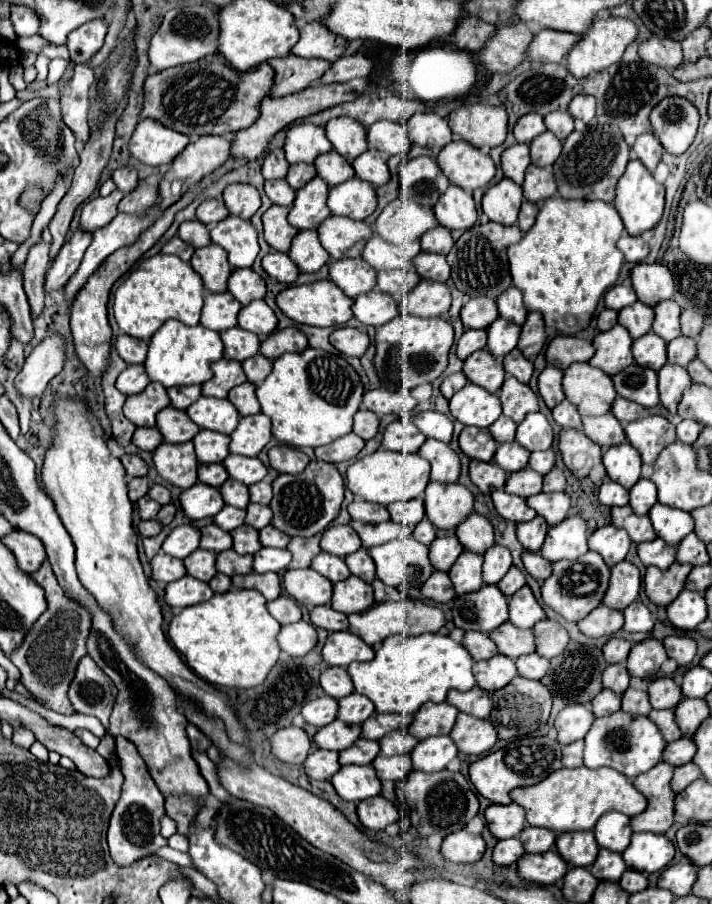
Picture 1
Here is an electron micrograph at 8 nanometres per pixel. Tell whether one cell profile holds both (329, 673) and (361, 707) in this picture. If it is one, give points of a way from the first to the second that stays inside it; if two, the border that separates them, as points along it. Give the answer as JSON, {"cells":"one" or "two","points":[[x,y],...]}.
{"cells":"two","points":[[338,701],[340,700],[340,698],[345,698],[347,695],[350,695],[352,694],[352,692],[355,691]]}

